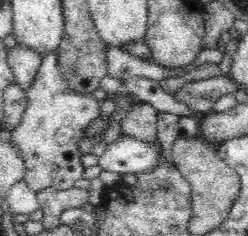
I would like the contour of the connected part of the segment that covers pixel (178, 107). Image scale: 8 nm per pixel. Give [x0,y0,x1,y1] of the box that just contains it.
[123,78,199,118]

